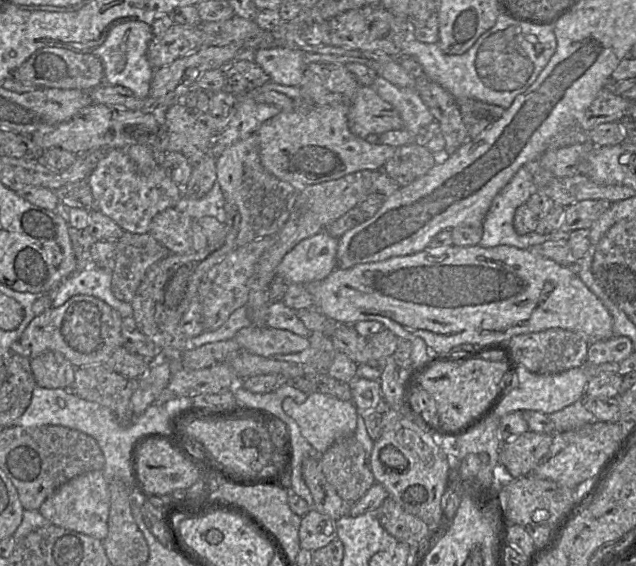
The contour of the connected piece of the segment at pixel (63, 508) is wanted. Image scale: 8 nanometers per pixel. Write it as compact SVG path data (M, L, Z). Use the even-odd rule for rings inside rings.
M102 471L82 473L63 484L40 506L38 511L52 525L103 540L108 534L110 493Z

